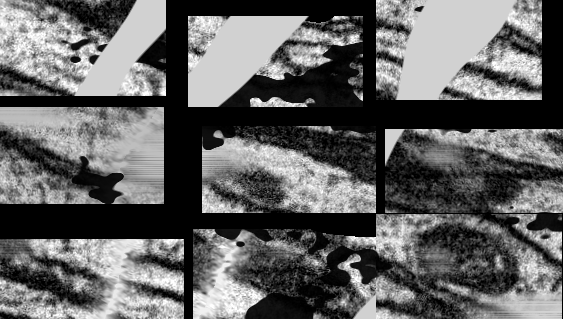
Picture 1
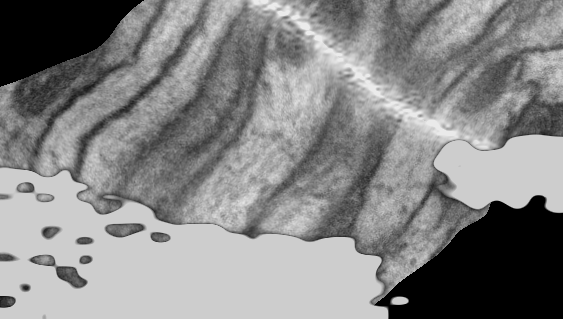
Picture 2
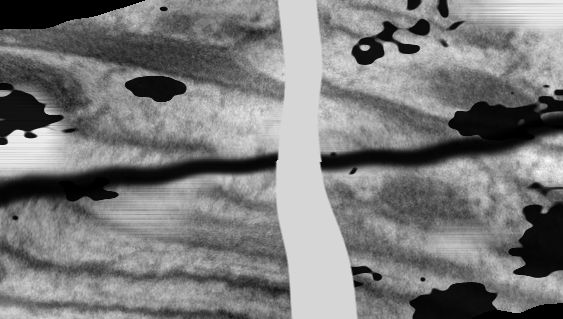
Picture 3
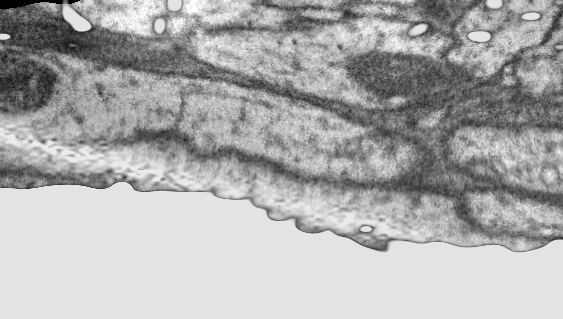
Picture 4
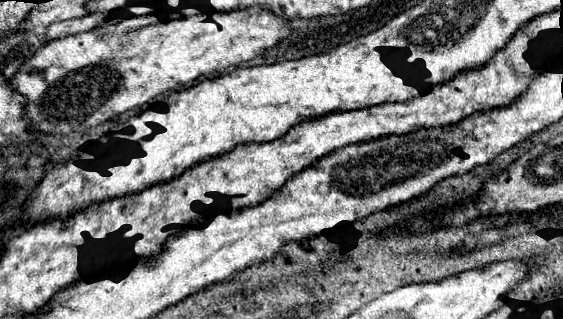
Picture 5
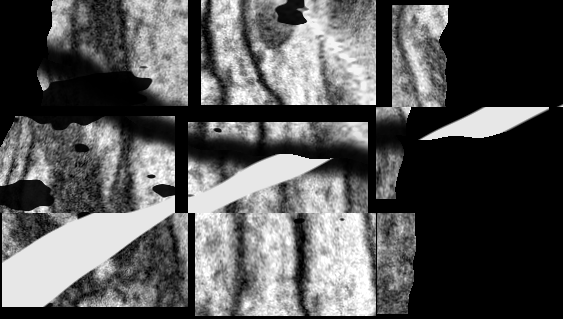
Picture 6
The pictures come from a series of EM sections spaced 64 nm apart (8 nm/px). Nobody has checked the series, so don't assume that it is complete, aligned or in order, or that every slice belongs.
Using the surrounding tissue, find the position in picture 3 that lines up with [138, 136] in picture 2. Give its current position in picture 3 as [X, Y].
[170, 251]

